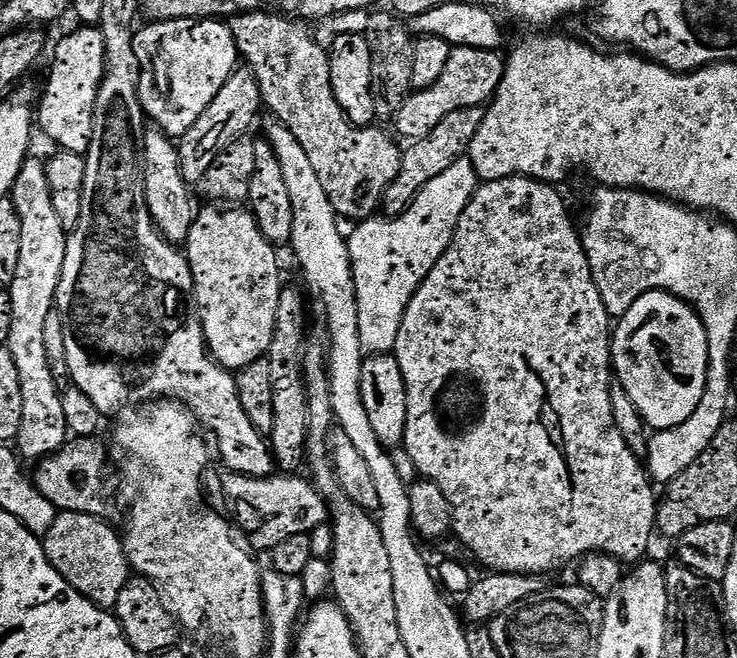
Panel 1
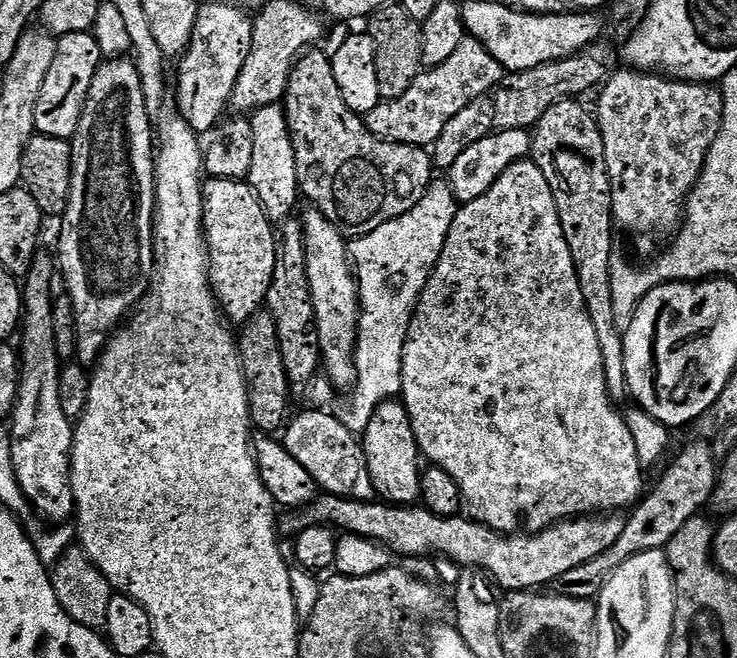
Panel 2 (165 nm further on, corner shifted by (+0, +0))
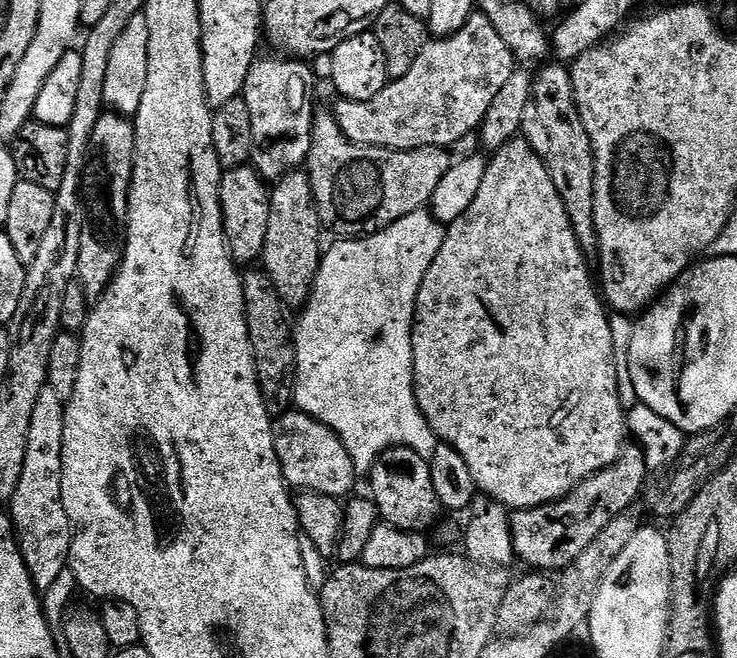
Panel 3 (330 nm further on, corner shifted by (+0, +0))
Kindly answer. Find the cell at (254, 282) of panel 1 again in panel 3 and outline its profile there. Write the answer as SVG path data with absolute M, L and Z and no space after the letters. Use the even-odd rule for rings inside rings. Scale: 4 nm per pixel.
M251 166L229 168L220 177L220 205L224 219L224 240L228 243L232 259L240 266L255 265L264 255L266 226L270 226L269 185Z

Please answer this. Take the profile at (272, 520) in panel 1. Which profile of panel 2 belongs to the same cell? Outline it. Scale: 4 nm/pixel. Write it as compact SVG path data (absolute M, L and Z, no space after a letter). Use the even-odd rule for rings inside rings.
M320 494L304 508L285 511L279 517L278 528L285 537L292 538L315 524L328 524L344 534L380 540L397 557L432 556L465 568L481 568L492 576L500 590L510 593L543 589L562 578L562 574L574 570L574 566L582 566L582 562L598 558L598 554L610 550L610 546L618 542L625 523L625 517L620 514L589 514L561 520L541 532L505 534L495 532L490 526L464 514L436 516L423 506L358 501Z

